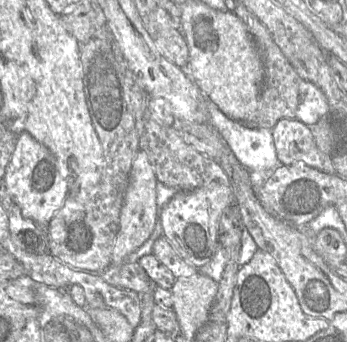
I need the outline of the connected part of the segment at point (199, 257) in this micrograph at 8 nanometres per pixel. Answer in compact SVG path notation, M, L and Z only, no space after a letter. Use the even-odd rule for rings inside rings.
M208 185L180 191L162 210L163 236L183 260L200 269L212 259L218 248L220 217L233 202L236 200L230 185Z

